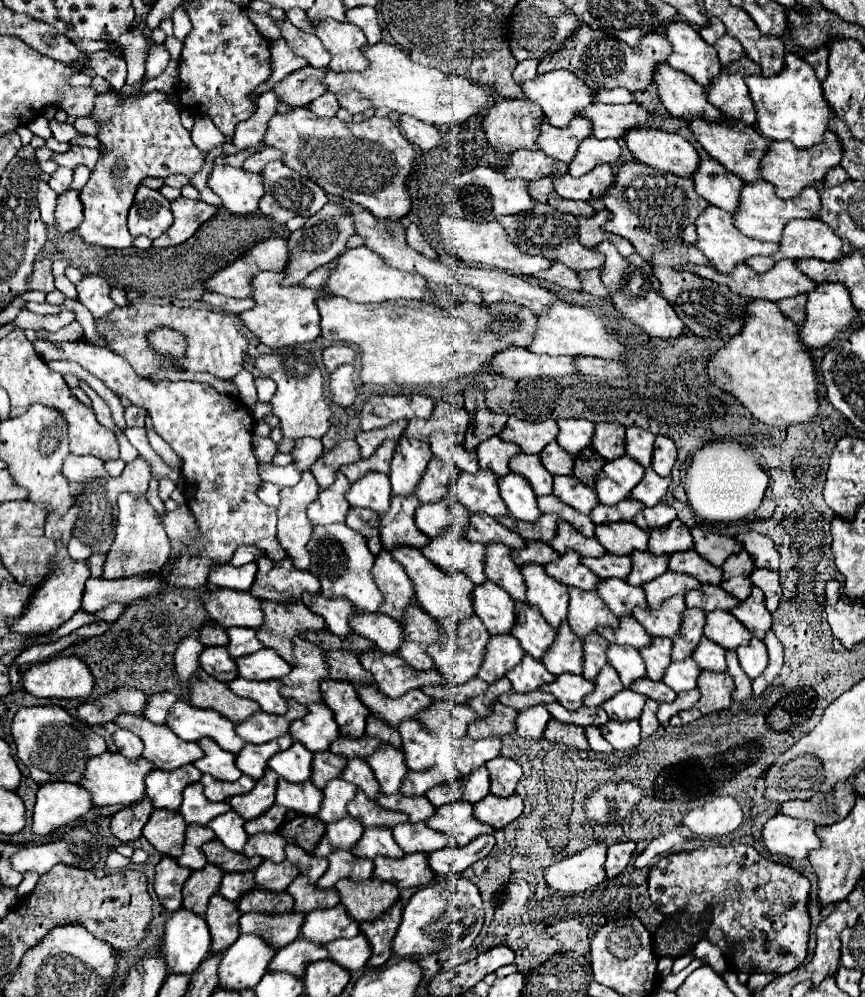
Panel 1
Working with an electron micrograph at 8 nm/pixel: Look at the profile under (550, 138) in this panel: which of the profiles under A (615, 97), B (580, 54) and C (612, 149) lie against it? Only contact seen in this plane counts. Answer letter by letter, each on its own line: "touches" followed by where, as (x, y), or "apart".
A: apart
B: apart
C: touches (577, 149)

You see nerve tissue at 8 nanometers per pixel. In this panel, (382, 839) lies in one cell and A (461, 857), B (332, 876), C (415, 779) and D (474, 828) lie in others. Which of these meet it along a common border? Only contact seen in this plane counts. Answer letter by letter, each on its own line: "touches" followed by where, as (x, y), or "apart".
A: apart
B: touches (360, 857)
C: apart
D: apart

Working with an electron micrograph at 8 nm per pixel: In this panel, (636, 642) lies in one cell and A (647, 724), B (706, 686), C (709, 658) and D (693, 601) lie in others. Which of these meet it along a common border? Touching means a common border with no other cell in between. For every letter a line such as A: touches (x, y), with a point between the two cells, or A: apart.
A: apart
B: apart
C: apart
D: apart

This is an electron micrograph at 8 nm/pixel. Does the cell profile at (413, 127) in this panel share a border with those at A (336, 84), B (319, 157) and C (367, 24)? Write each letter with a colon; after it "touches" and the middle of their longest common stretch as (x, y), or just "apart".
A: touches (422, 121)
B: touches (405, 137)
C: apart

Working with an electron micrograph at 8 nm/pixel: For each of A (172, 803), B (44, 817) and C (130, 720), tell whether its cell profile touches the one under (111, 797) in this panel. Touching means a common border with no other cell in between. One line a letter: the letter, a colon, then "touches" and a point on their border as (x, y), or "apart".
A: touches (144, 780)
B: touches (87, 791)
C: touches (148, 761)

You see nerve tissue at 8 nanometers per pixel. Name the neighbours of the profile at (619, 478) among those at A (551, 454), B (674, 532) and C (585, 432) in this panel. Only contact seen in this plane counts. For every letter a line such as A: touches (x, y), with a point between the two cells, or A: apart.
A: apart
B: apart
C: apart

